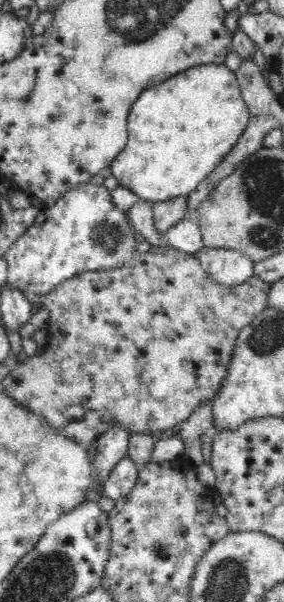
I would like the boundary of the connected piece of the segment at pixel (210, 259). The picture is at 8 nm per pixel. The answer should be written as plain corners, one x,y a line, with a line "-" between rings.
204,246
194,254
210,279
222,285
235,286
254,276
254,265
241,251

